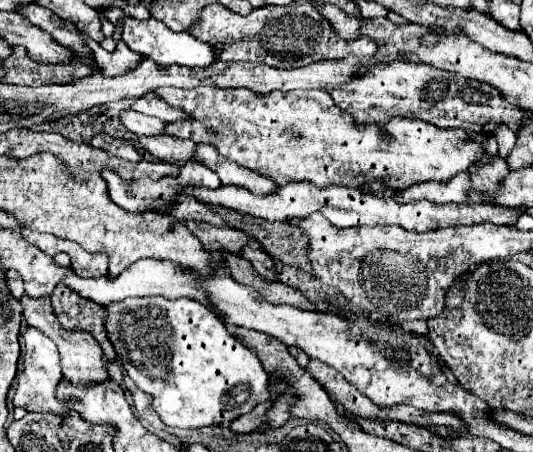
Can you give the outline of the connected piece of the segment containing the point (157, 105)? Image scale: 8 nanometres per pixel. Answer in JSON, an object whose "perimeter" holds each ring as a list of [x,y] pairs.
{"perimeter":[[[146,93],[146,95],[142,95],[140,99],[136,99],[136,103],[132,105],[132,109],[134,109],[136,113],[142,113],[142,115],[152,115],[152,117],[164,119],[166,123],[182,121],[182,119],[188,117],[186,111],[170,107],[166,101],[162,101],[162,99],[160,99],[158,95],[154,95],[154,93]]]}

